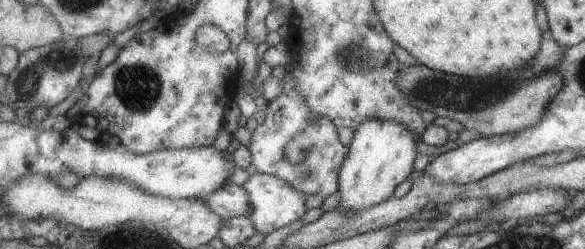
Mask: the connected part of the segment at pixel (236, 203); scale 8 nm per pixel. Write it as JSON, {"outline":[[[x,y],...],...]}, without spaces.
{"outline":[[[234,182],[225,185],[213,193],[207,200],[208,205],[222,218],[248,217],[251,210],[251,199],[245,186],[236,185]]]}

